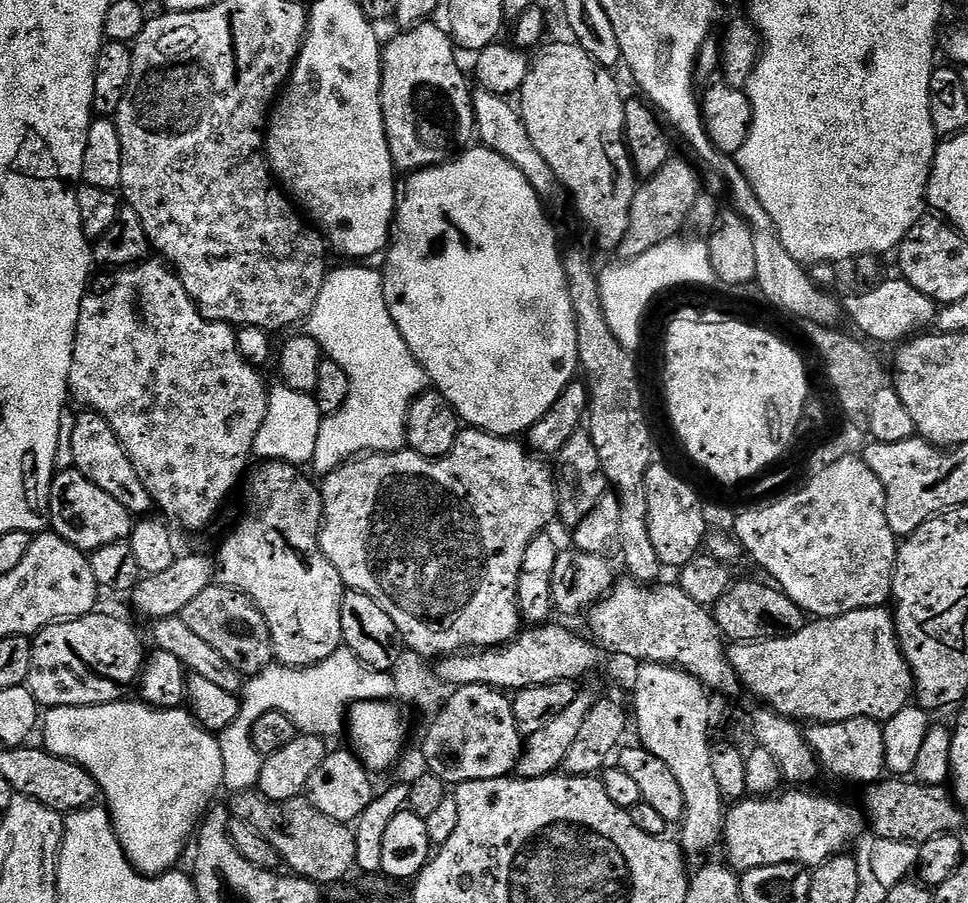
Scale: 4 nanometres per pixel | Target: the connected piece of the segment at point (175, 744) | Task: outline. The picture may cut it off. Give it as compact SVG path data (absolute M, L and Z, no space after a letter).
M135 702L95 704L89 708L50 708L42 716L43 747L56 756L80 764L96 780L96 787L108 801L112 829L126 858L137 872L160 876L177 867L184 847L189 847L202 817L213 807L216 791L224 782L219 739L184 708L151 708Z

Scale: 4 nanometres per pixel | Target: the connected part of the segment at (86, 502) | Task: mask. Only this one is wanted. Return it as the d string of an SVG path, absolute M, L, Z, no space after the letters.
M60 470L53 475L48 518L51 531L86 554L96 552L102 546L110 546L110 542L127 540L132 535L134 523L133 513L126 511L122 502L114 502L106 490L75 470Z

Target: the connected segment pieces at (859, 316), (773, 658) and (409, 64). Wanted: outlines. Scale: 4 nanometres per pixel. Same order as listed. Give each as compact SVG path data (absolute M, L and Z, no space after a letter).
M903 278L895 279L885 284L877 283L871 290L864 290L861 296L854 297L846 304L847 315L848 312L852 315L853 322L869 336L869 341L877 340L880 344L896 346L933 327L938 311L936 301L926 298L922 290L914 290L914 286Z
M887 607L882 608L867 608L866 610L854 610L850 614L842 614L838 618L826 618L825 620L821 620L819 618L813 619L811 622L805 623L805 626L802 630L798 630L798 634L794 634L793 636L777 636L775 640L749 640L747 642L736 642L728 648L728 661L734 666L734 670L736 671L736 675L739 676L741 685L745 689L749 688L750 691L753 692L754 695L757 696L757 701L763 702L767 707L772 708L778 714L782 714L783 716L787 716L790 720L795 720L797 722L805 722L804 720L808 720L807 722L815 722L818 724L833 724L834 722L842 722L843 720L853 720L854 718L862 718L863 716L868 717L869 720L875 720L877 722L883 722L889 720L890 718L894 718L894 714L898 714L898 710L902 710L903 708L909 707L910 701L914 696L914 681L912 679L912 671L910 670L910 666L908 663L904 661L904 652L900 648L900 640L896 637L896 622L893 616L893 613L889 611Z
M436 22L415 24L412 28L397 31L397 36L389 44L387 41L382 48L380 101L384 111L386 138L393 165L404 174L411 174L422 168L433 168L436 164L445 164L453 159L454 154L467 149L474 140L474 92L473 89L468 89L468 80L464 77L463 70L456 65L458 52L451 35L441 25L440 28Z

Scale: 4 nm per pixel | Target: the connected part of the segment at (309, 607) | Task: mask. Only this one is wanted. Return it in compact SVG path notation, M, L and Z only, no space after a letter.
M269 460L261 463L261 468L252 476L248 484L248 492L252 495L252 508L256 513L248 516L228 537L220 548L220 564L218 560L218 580L223 587L234 588L237 592L244 593L258 606L258 610L266 618L266 626L270 626L270 638L272 639L273 657L281 664L288 664L291 668L310 668L312 665L330 658L340 649L344 643L342 634L342 598L345 594L345 586L338 570L322 554L320 549L320 521L324 519L324 499L320 496L320 488L308 476L303 476L301 469L295 464L284 463L283 460Z

